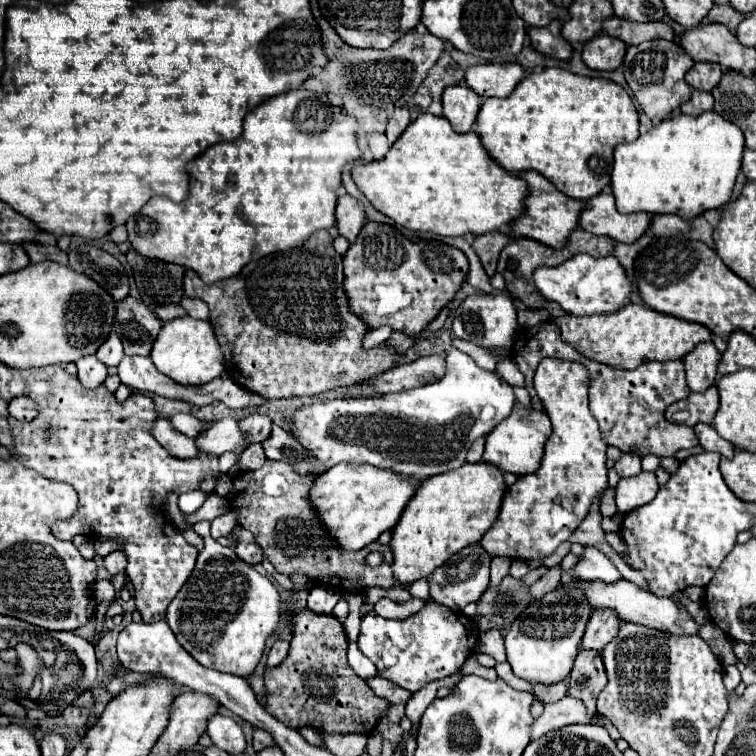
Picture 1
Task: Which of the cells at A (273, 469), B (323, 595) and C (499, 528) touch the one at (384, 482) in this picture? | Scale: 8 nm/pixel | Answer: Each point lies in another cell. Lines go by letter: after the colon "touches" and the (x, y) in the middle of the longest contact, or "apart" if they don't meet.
A: touches (325, 529)
B: apart
C: apart

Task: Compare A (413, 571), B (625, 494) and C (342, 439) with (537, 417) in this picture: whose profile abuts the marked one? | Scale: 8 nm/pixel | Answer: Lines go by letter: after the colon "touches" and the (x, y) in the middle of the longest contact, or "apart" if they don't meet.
A: touches (492, 464)
B: apart
C: touches (503, 418)

